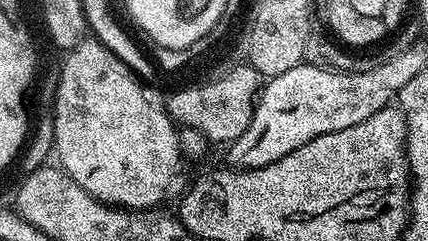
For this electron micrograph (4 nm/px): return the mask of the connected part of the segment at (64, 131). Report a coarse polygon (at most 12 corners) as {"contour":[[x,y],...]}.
{"contour":[[87,36],[57,75],[53,153],[127,210],[187,189],[176,122]]}

